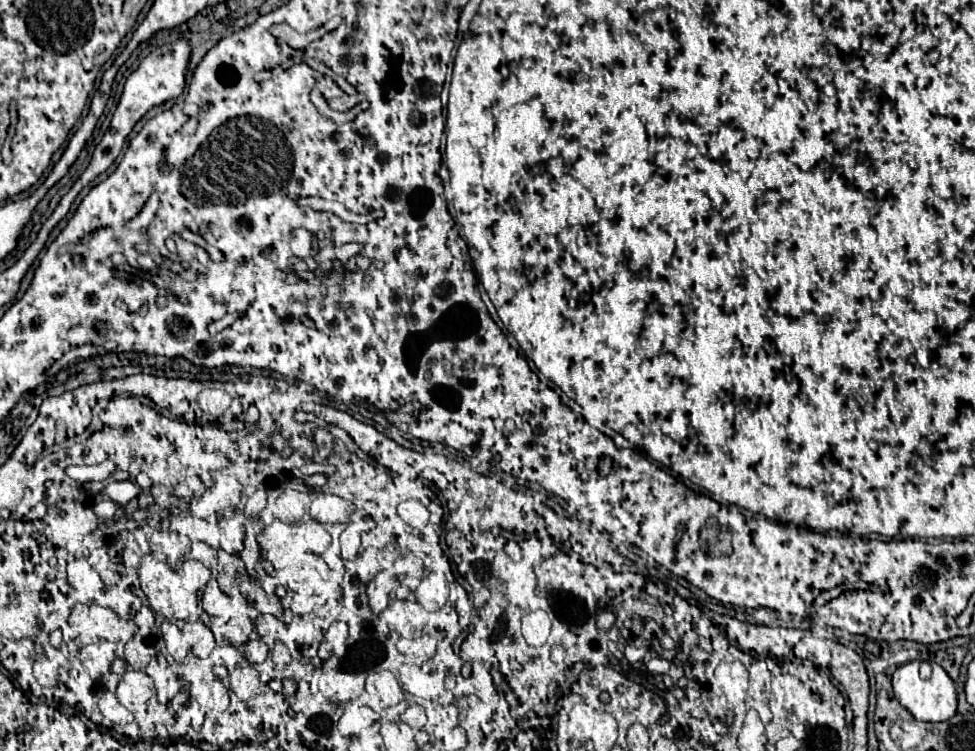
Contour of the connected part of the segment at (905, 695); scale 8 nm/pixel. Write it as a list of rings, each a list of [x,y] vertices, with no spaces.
[[[909,661],[901,667],[897,667],[897,671],[893,673],[891,679],[893,685],[893,693],[895,699],[917,719],[917,721],[929,721],[929,723],[939,723],[939,721],[947,721],[955,715],[957,711],[957,693],[955,693],[955,685],[951,681],[951,677],[945,673],[945,669],[937,663],[933,663],[933,675],[923,681],[919,677],[919,661]]]

